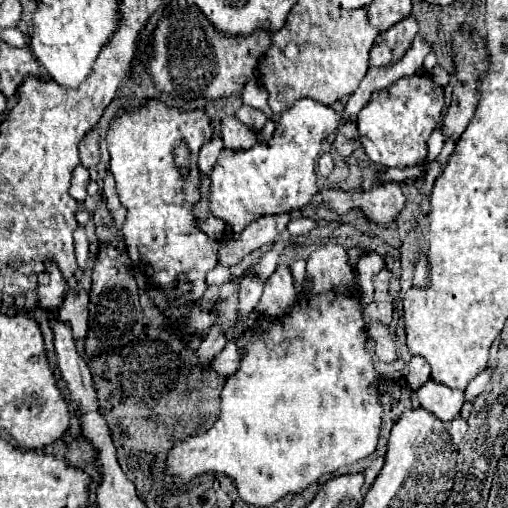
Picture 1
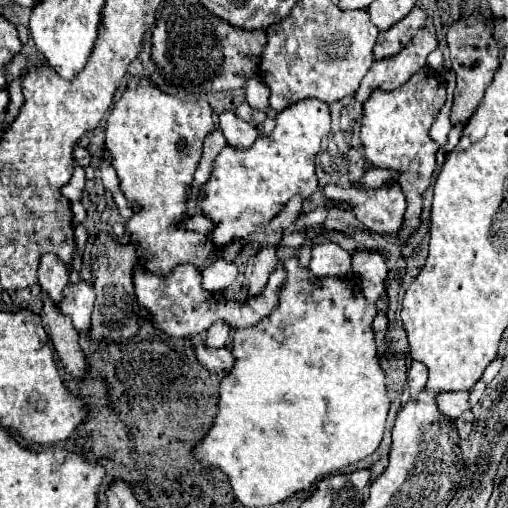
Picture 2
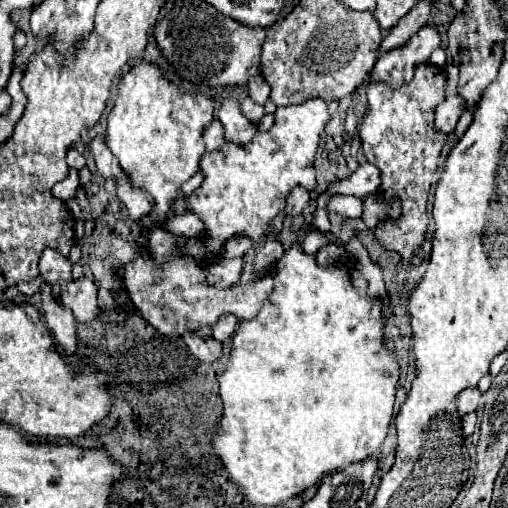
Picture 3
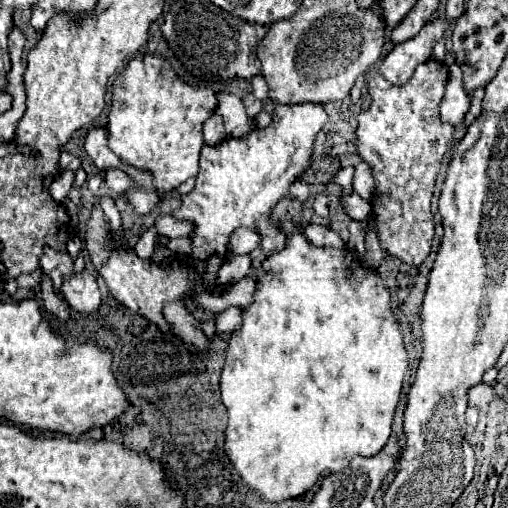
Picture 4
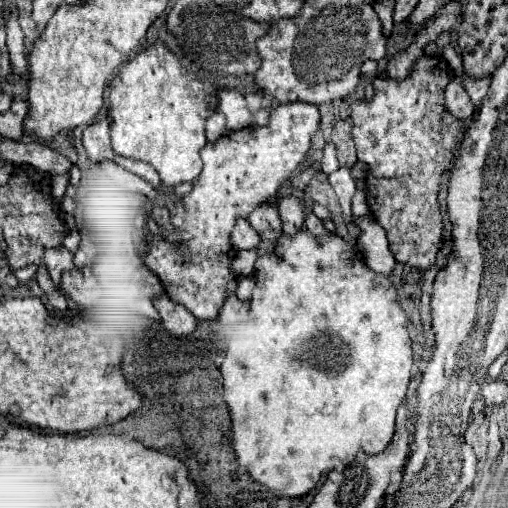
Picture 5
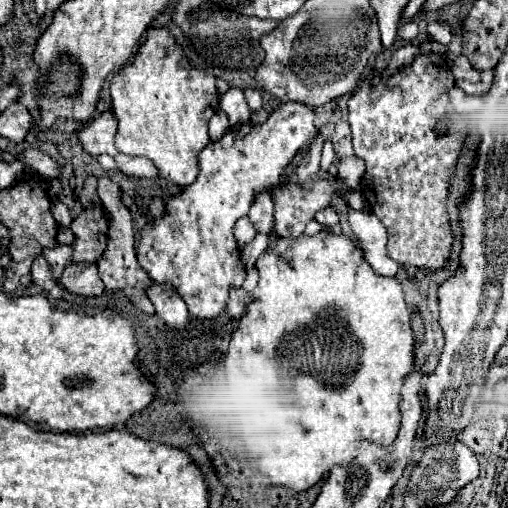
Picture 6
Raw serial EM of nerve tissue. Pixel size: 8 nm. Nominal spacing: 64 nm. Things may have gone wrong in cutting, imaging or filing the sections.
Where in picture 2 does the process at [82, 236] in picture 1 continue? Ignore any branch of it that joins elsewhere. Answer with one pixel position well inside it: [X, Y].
[81, 234]

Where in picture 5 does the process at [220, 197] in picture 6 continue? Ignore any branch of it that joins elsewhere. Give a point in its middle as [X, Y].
[245, 170]

